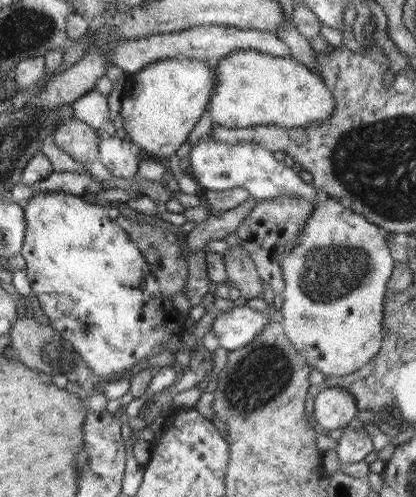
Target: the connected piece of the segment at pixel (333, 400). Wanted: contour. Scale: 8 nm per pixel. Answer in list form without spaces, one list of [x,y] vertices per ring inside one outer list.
[[[323,388],[315,396],[314,418],[326,431],[348,425],[357,412],[356,399],[345,388]]]

